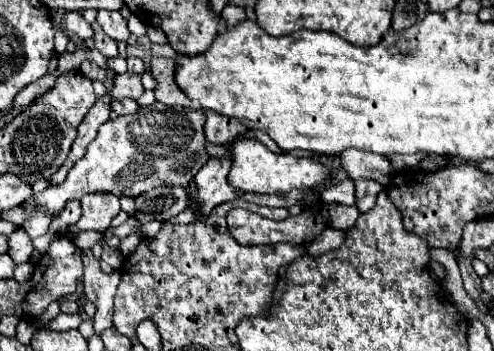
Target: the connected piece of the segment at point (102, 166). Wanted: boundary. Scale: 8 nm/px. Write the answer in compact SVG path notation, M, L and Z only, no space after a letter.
M154 102L150 106L138 108L134 114L118 116L104 126L100 126L98 136L88 146L88 152L72 170L60 186L46 188L44 192L32 196L24 206L30 214L24 230L30 238L38 238L46 234L48 224L52 222L48 214L38 212L32 214L34 206L42 206L50 214L58 214L64 210L66 202L76 198L80 200L84 194L110 192L118 198L122 196L138 196L140 192L148 192L156 186L184 186L192 182L196 172L208 162L206 152L206 136L204 136L206 114L200 108L184 108L184 106L166 106L162 102Z

